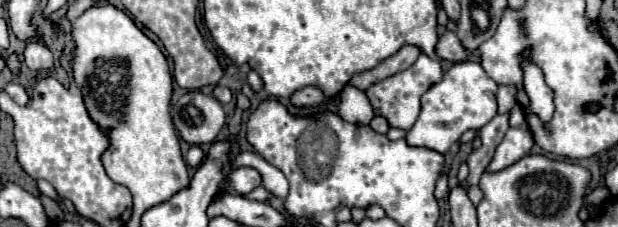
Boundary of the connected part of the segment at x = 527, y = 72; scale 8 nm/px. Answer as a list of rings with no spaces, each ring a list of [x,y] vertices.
[[[526,48],[520,58],[520,68],[522,68],[522,74],[524,74],[524,92],[528,96],[528,104],[520,104],[522,108],[522,114],[526,118],[526,122],[522,124],[522,128],[526,132],[530,132],[530,126],[528,126],[528,114],[534,114],[540,118],[540,122],[544,124],[544,128],[548,128],[550,124],[550,118],[554,114],[554,92],[552,88],[548,88],[548,84],[544,82],[544,74],[540,72],[540,68],[532,62],[532,52],[530,48]]]

